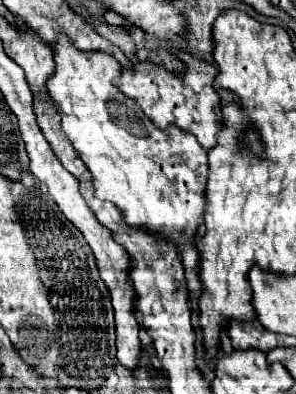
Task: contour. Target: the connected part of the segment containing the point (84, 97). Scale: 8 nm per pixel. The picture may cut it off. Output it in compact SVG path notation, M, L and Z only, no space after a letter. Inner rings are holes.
M63 36L57 42L55 64L55 74L47 80L47 92L61 114L65 134L93 176L97 198L117 204L129 226L143 228L155 240L173 246L197 246L201 240L201 224L207 204L205 188L209 178L207 152L197 144L197 138L179 128L155 128L141 108L111 82L121 74L121 66L113 56L105 52L81 52Z

